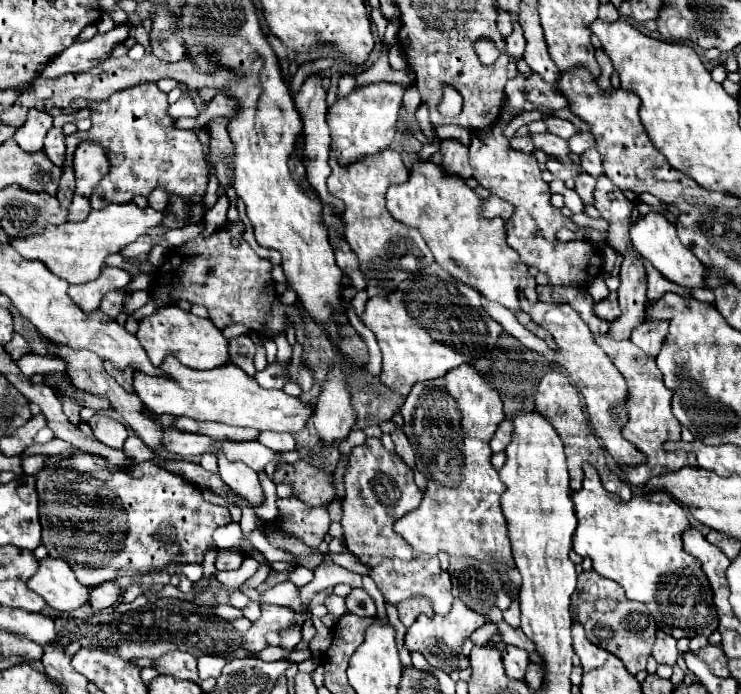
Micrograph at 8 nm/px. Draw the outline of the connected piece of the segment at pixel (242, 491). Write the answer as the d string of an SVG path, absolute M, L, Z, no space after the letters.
M222 452L218 454L218 474L230 486L230 490L244 496L252 506L260 506L264 502L258 474L252 468L244 466L244 462L230 462Z

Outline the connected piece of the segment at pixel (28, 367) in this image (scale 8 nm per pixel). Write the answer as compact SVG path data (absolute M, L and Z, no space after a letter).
M26 354L16 364L22 370L22 374L26 374L26 376L46 374L46 372L54 372L54 370L64 372L64 364L60 364L58 358L48 358L48 356L38 356L38 354Z

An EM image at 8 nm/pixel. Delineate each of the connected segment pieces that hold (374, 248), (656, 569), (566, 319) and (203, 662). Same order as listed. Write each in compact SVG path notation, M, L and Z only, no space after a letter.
M382 150L380 154L362 156L346 166L342 166L336 156L330 154L330 168L332 172L328 176L328 188L334 198L344 202L344 210L338 214L338 218L345 224L346 242L358 254L368 296L388 296L412 274L404 260L416 260L418 272L434 262L432 252L428 250L420 232L394 220L386 210L386 188L404 182L408 178L408 168L402 164L402 158L396 150Z
M584 462L582 468L582 488L570 492L578 516L578 528L572 538L574 552L590 558L594 570L620 584L630 600L644 602L656 618L658 628L676 640L696 634L710 636L718 628L718 616L710 582L700 562L682 546L682 532L690 526L684 506L666 490L634 494L624 502L604 490L598 470L590 462Z
M520 294L520 308L523 311L534 317L533 315L544 315L543 321L540 325L548 330L556 342L556 350L548 348L546 342L542 338L538 338L536 334L528 332L512 312L508 312L504 306L500 304L494 304L486 298L482 298L482 306L488 310L488 314L492 314L492 318L508 332L512 334L516 340L520 340L526 348L538 352L538 354L544 354L548 360L560 364L566 368L566 372L572 376L574 380L574 386L578 388L578 392L584 396L584 402L586 402L586 412L588 412L588 420L590 420L590 426L594 430L594 434L602 440L604 448L612 454L612 458L618 462L618 464L638 464L638 462L644 462L644 456L628 442L620 436L620 428L624 426L626 422L626 412L620 410L620 412L614 412L614 404L624 400L626 398L626 382L624 378L618 374L618 370L614 368L614 364L610 362L610 358L604 354L604 350L600 350L594 342L592 342L592 332L588 328L588 324L582 320L582 316L570 306L570 304L554 304L536 301L534 303L529 302L524 298L524 294Z
M200 656L198 658L198 674L200 678L218 678L222 674L226 660L216 656Z

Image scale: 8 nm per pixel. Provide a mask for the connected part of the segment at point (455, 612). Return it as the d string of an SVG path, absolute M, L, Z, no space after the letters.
M458 598L454 600L452 604L452 610L446 614L446 616L440 616L440 614L434 614L432 618L426 616L426 614L420 614L416 618L416 622L406 630L406 636L404 636L404 646L408 650L418 650L432 668L438 668L438 670L444 670L446 674L452 672L452 670L462 670L462 668L468 668L468 660L462 656L460 652L460 646L464 642L464 638L468 638L476 628L480 628L482 624L486 622L484 616L468 610Z

